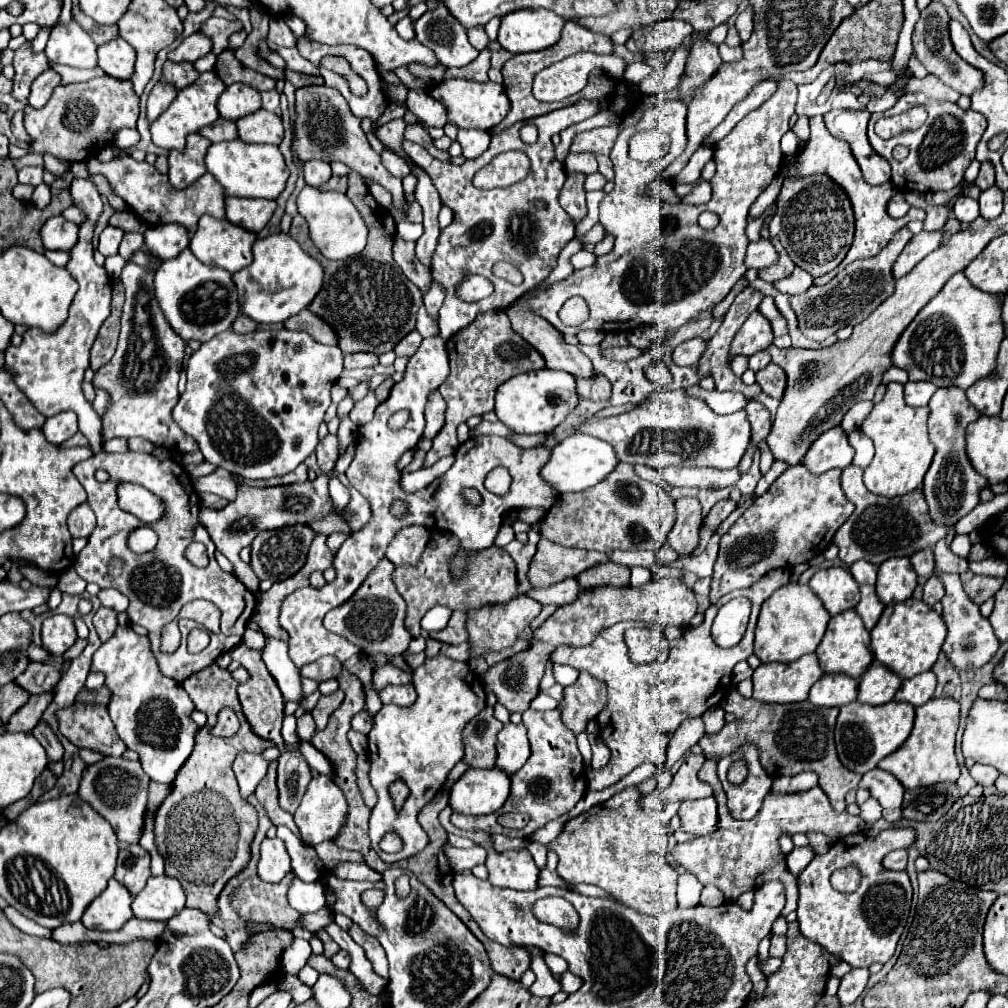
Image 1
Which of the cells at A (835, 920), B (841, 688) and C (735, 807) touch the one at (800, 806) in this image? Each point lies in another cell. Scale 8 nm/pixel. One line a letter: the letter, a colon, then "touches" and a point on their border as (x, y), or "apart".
A: touches (798, 894)
B: apart
C: touches (726, 802)

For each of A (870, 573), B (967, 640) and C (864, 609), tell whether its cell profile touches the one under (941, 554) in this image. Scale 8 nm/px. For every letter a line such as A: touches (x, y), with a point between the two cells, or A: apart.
A: apart
B: touches (949, 572)
C: apart

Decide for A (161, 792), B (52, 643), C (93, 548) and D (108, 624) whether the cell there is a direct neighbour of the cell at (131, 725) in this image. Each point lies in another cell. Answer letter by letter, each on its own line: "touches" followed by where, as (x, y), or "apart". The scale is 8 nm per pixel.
A: touches (161, 782)
B: apart
C: touches (157, 663)
D: touches (112, 635)

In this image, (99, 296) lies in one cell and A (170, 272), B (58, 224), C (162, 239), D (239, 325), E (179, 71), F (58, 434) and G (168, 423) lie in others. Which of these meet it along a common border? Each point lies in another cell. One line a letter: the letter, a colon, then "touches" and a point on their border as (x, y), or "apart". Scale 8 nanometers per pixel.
A: apart
B: touches (77, 238)
C: apart
D: apart
E: apart
F: touches (65, 411)
G: touches (101, 429)

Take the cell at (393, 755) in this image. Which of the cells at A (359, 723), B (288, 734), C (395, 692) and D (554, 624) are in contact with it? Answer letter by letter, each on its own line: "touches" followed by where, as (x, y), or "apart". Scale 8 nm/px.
A: touches (373, 726)
B: apart
C: touches (407, 705)
D: touches (482, 684)

